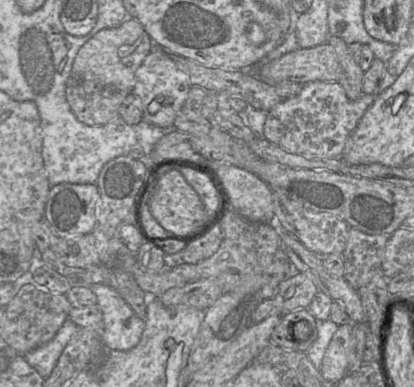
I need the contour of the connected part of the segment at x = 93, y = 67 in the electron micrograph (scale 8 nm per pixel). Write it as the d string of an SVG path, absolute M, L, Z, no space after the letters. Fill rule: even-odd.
M126 19L119 27L102 29L78 51L71 69L71 77L92 81L123 93L130 93L135 75L153 49L153 41L135 19Z

